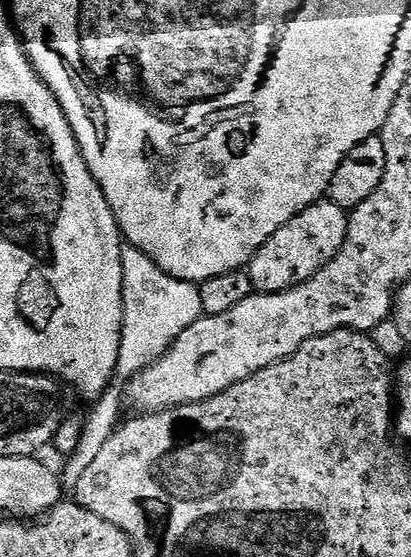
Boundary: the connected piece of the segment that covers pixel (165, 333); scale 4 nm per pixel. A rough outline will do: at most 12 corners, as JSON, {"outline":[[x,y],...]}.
{"outline":[[122,252],[117,383],[159,362],[204,314],[199,285]]}

